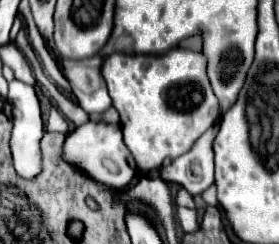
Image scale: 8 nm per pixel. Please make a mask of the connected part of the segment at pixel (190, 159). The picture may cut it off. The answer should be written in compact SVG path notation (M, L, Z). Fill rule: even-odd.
M218 125L210 127L198 143L174 159L168 167L162 167L160 177L166 183L176 183L184 187L190 195L200 195L214 183L214 137L218 133Z

